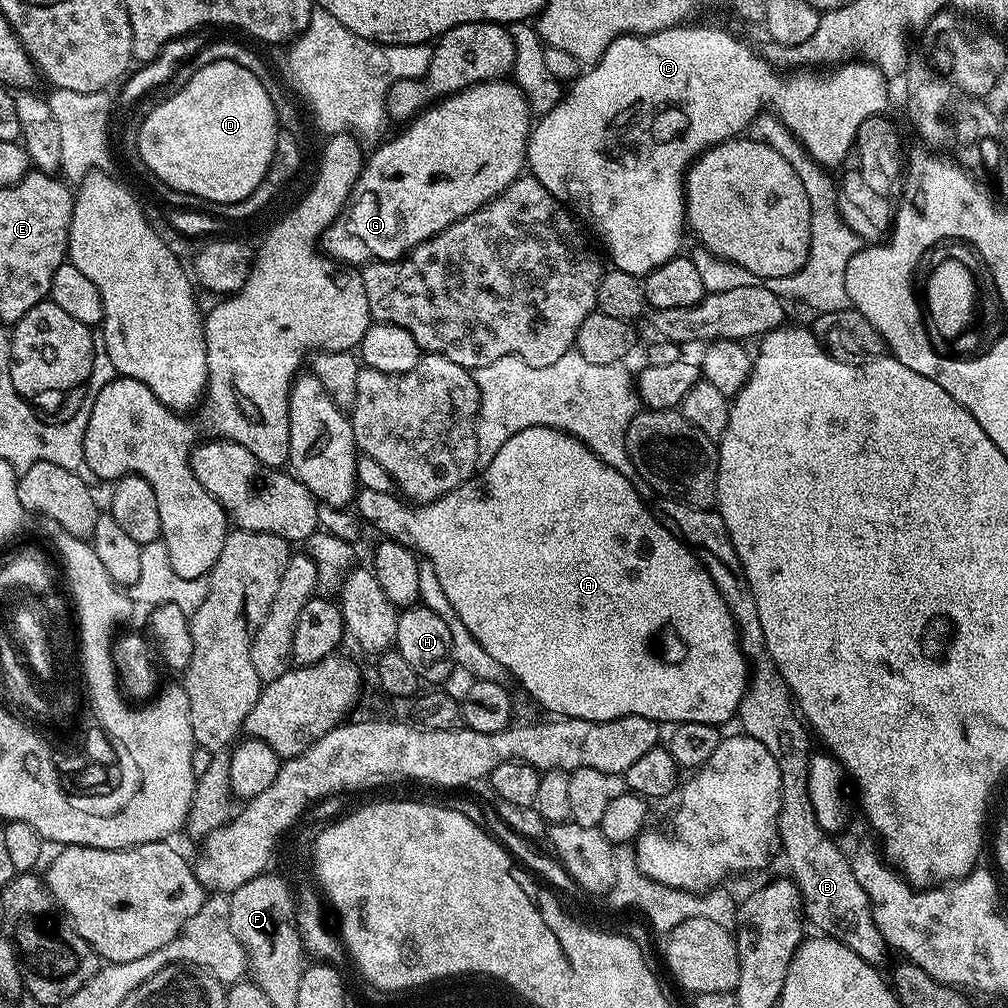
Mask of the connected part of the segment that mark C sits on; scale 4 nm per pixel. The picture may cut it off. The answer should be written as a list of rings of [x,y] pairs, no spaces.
[[[700,24],[697,28],[681,26],[679,28],[667,28],[661,32],[652,32],[649,36],[619,36],[610,46],[606,46],[606,54],[587,69],[588,72],[576,76],[567,85],[566,91],[560,100],[546,115],[535,121],[532,134],[528,138],[528,154],[526,157],[527,167],[531,175],[536,177],[554,198],[559,200],[565,208],[571,210],[585,225],[589,224],[600,235],[602,243],[608,247],[612,255],[612,268],[622,270],[626,274],[634,274],[645,277],[653,272],[658,266],[662,266],[667,260],[672,259],[681,251],[680,235],[686,232],[686,217],[684,215],[684,190],[682,181],[686,175],[686,169],[697,156],[712,148],[715,144],[721,144],[724,140],[731,140],[737,134],[749,127],[752,121],[770,106],[771,111],[780,117],[788,131],[800,141],[808,155],[821,166],[828,166],[831,160],[840,160],[844,151],[857,143],[856,134],[862,126],[864,119],[887,113],[888,110],[888,84],[883,72],[871,62],[844,62],[833,67],[828,77],[824,77],[820,70],[796,70],[792,77],[776,76],[777,69],[763,55],[760,56],[744,40],[739,40],[732,32],[724,28],[711,28],[708,24]]]

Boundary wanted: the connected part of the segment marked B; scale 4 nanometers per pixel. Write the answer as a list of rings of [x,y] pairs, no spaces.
[[[656,498],[651,501],[650,507],[653,514],[658,518],[658,522],[662,522],[662,526],[666,526],[666,530],[670,530],[670,534],[674,534],[679,538],[684,545],[686,545],[689,550],[693,552],[694,555],[698,558],[698,562],[703,568],[705,568],[710,574],[710,578],[714,582],[714,586],[718,586],[718,594],[722,594],[722,598],[726,602],[726,606],[730,610],[730,614],[736,622],[736,633],[740,635],[740,648],[744,652],[744,657],[748,660],[750,665],[750,675],[748,678],[748,688],[744,691],[744,697],[740,703],[740,710],[738,713],[738,721],[742,727],[743,735],[754,738],[758,742],[762,742],[762,746],[766,746],[766,750],[770,750],[770,754],[774,757],[774,762],[778,766],[780,771],[780,810],[776,814],[776,831],[778,833],[778,848],[782,853],[784,851],[784,856],[788,859],[788,868],[790,871],[791,879],[796,882],[796,889],[800,892],[800,902],[802,905],[802,916],[809,925],[812,924],[816,927],[816,930],[819,930],[823,935],[830,936],[834,940],[841,940],[846,946],[850,946],[850,950],[854,950],[854,954],[858,954],[864,961],[868,964],[875,964],[877,966],[883,965],[884,952],[886,953],[886,945],[882,934],[878,930],[878,926],[874,922],[874,914],[872,913],[872,907],[870,902],[866,898],[866,890],[862,890],[862,886],[858,886],[858,878],[854,878],[854,870],[852,869],[851,859],[835,844],[833,837],[829,833],[822,830],[822,826],[818,826],[818,820],[814,814],[814,802],[810,802],[810,790],[808,789],[808,764],[812,761],[813,751],[808,750],[808,736],[810,740],[810,732],[806,727],[805,721],[801,719],[798,715],[797,709],[794,707],[794,701],[792,699],[792,692],[786,686],[786,682],[782,678],[782,674],[774,666],[774,662],[770,658],[770,654],[766,650],[764,645],[764,635],[762,634],[762,622],[758,618],[758,602],[754,602],[754,590],[750,590],[750,582],[746,578],[746,570],[742,570],[742,558],[738,558],[738,550],[734,550],[734,542],[730,542],[730,534],[726,530],[726,522],[722,522],[719,511],[710,509],[710,508],[695,508],[690,506],[686,502],[681,500],[669,500],[667,498]]]

